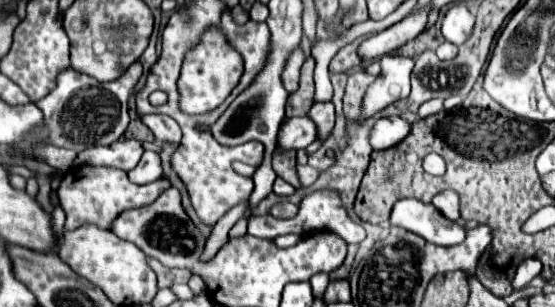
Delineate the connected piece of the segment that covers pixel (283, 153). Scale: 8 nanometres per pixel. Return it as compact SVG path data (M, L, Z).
M276 147L274 155L272 155L272 169L276 171L278 177L288 181L296 189L302 187L298 171L296 171L296 151L294 149L280 149L280 147Z

